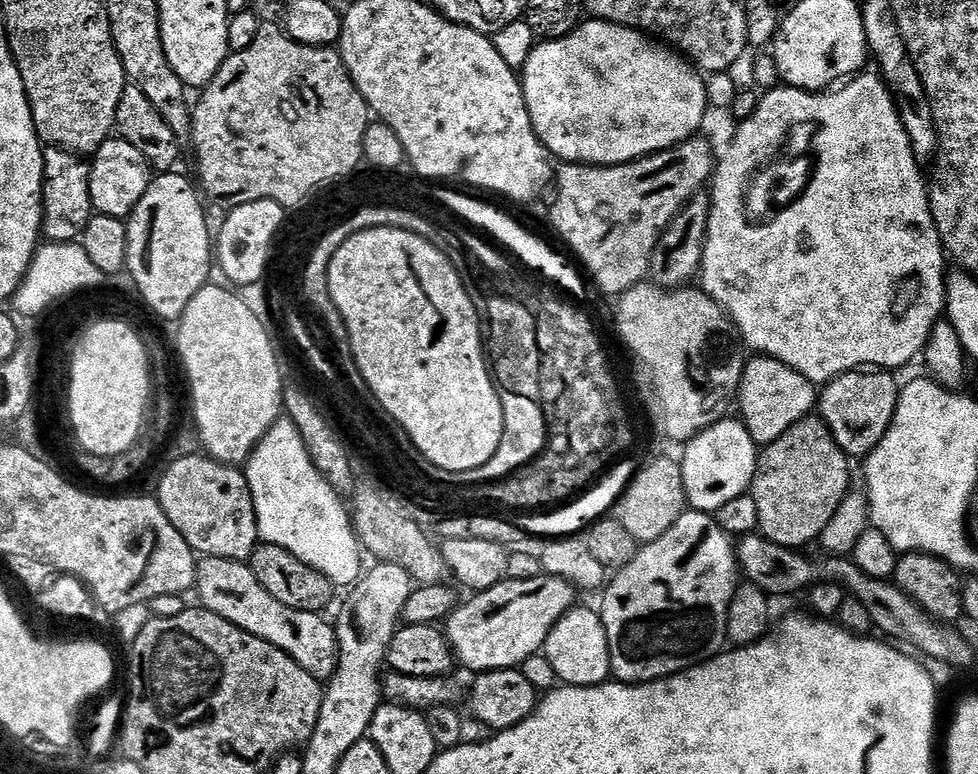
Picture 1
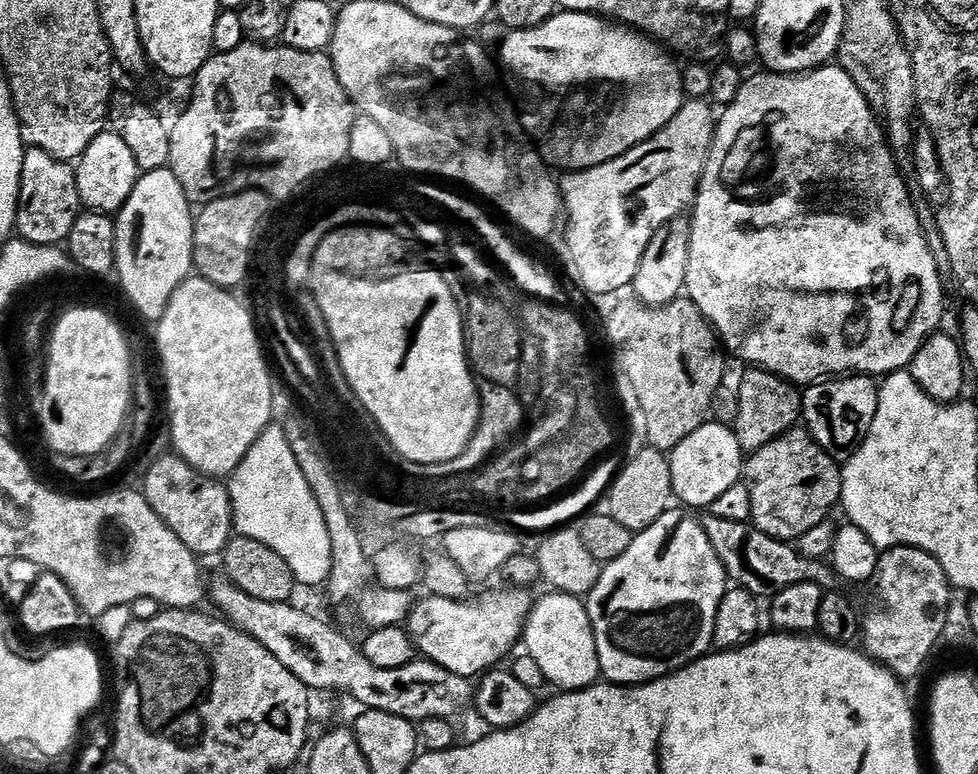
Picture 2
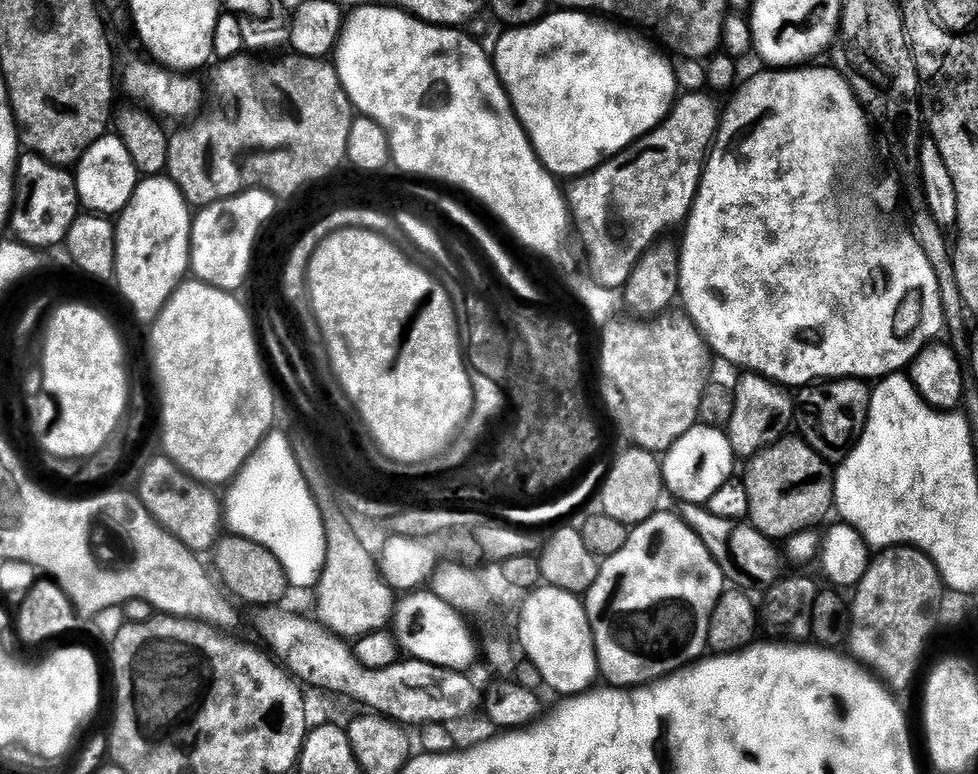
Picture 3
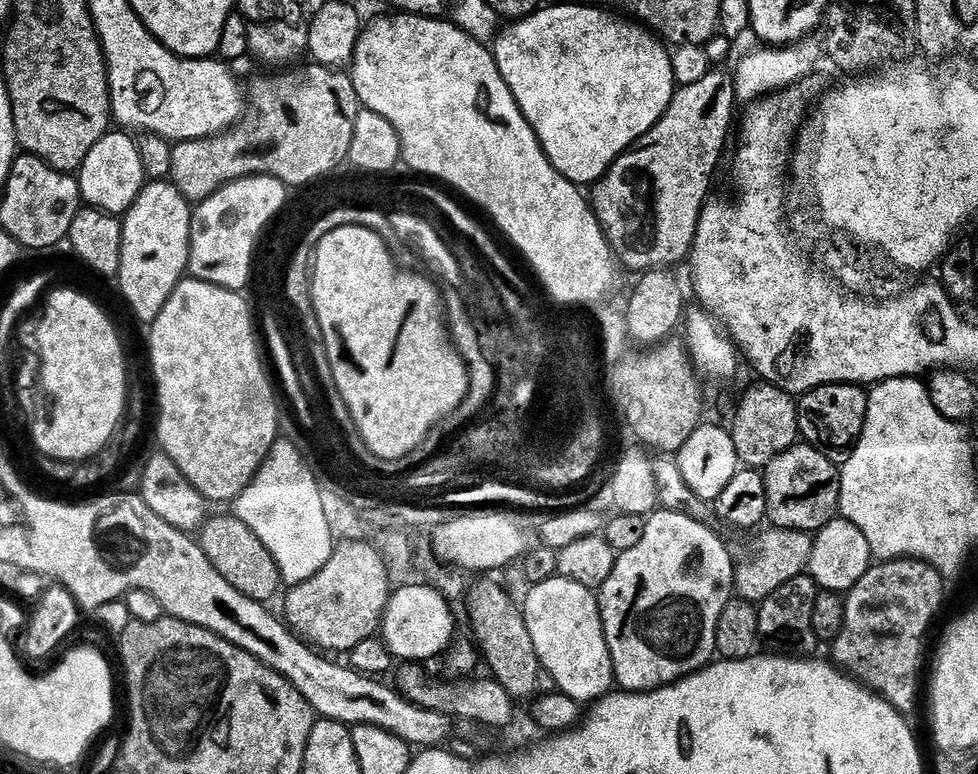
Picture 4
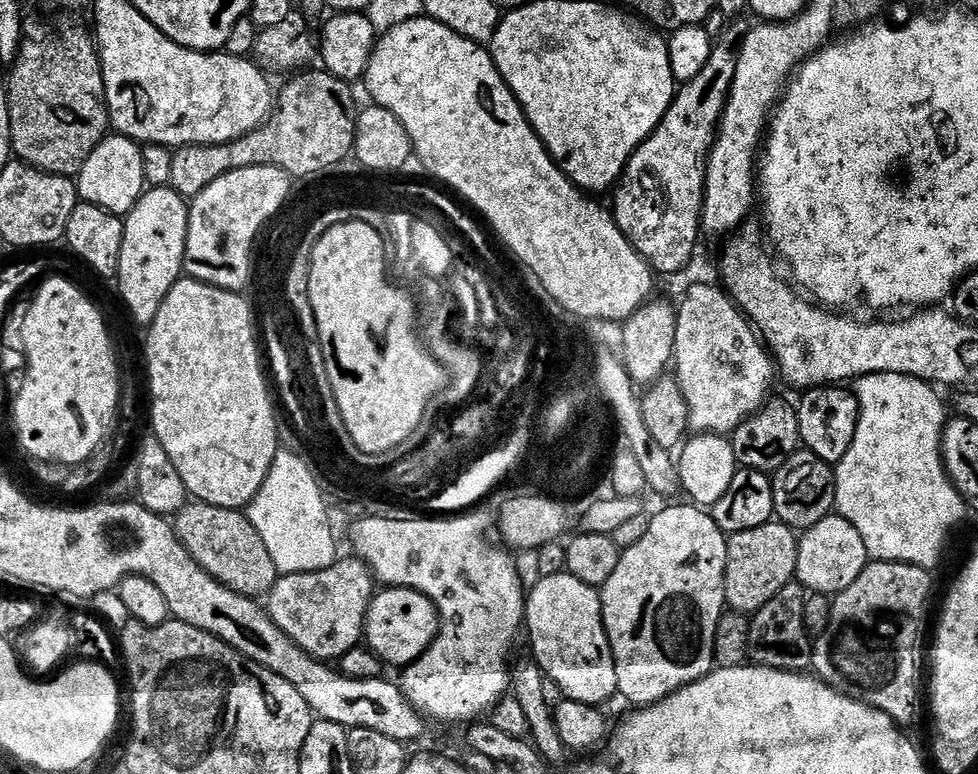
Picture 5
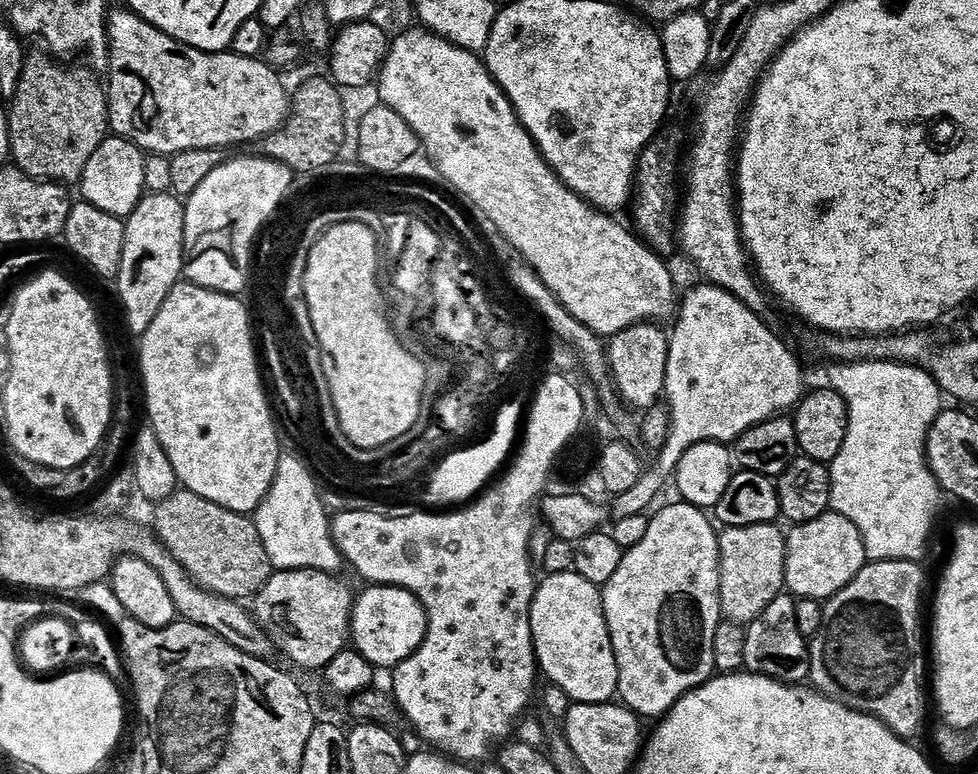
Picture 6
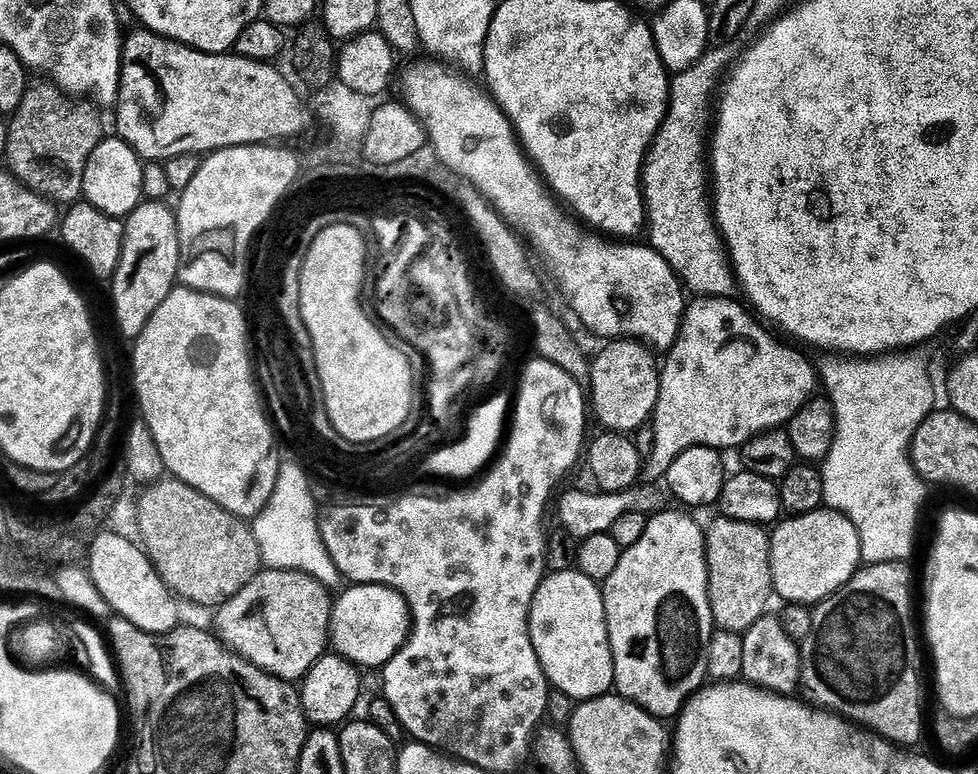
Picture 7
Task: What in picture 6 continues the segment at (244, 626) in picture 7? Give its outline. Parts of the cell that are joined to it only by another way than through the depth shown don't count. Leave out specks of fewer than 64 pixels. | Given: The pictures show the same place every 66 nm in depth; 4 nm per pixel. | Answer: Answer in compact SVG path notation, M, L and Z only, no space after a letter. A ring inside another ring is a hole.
M309 568L276 570L251 601L257 624L268 635L275 651L281 652L290 663L323 670L339 652L345 651L352 630L354 591L340 578Z

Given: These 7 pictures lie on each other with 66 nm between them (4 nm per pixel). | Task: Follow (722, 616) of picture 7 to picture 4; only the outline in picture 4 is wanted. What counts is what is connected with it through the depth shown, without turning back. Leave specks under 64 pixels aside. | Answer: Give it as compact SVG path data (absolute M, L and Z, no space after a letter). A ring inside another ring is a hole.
M769 527L768 532L761 531L756 541L748 548L744 557L739 557L734 568L734 592L739 599L759 602L774 590L791 579L805 575L812 553L813 537L806 532Z

